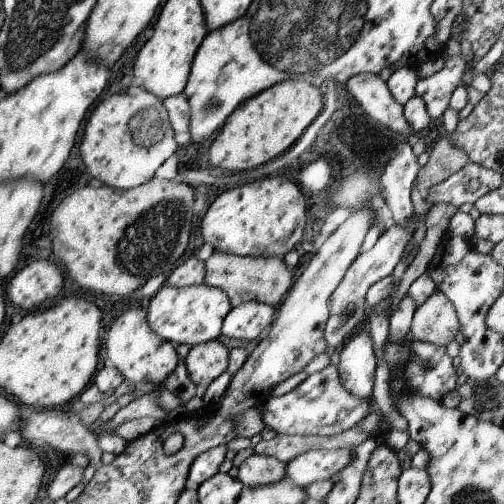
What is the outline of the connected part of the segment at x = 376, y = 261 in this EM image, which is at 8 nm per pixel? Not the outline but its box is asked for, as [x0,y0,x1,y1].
[324,216,418,350]

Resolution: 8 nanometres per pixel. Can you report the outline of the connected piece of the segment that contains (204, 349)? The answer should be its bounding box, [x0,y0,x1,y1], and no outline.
[184,340,229,391]

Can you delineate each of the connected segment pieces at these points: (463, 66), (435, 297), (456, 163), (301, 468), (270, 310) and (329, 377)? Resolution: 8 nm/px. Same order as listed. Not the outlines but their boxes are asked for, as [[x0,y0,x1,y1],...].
[[415,54,470,119],[409,290,460,347],[416,137,468,188],[286,448,356,490],[221,301,276,340],[260,365,372,437]]

